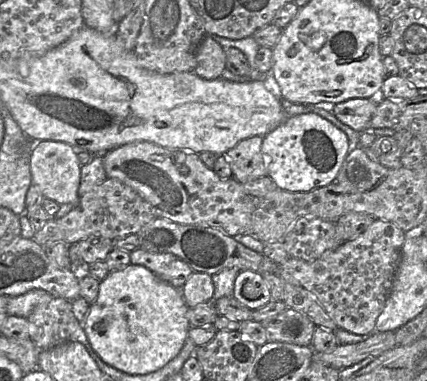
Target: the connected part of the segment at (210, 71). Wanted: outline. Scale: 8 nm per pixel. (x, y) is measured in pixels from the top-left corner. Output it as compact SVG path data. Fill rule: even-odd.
M205 36L196 51L194 73L206 80L221 77L225 66L224 49L211 37Z

